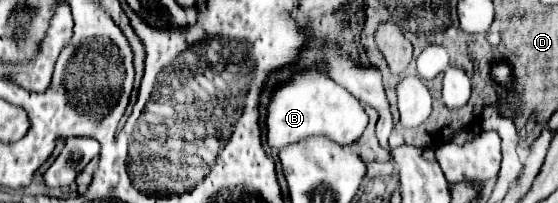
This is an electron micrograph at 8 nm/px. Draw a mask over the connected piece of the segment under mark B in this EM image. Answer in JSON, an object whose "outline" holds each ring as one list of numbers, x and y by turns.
{"outline":[[308,69,294,71,288,79,284,79,278,85,268,107,266,123,268,123,268,145,276,151,314,135,328,137,340,147,350,147,362,137,368,125,368,115,362,103,354,99,344,87,340,87,320,71]]}

